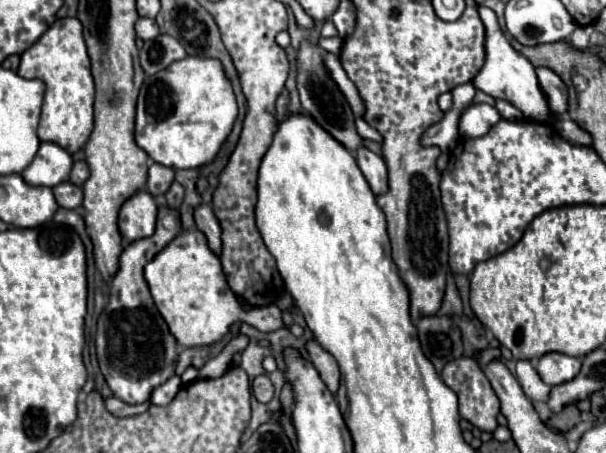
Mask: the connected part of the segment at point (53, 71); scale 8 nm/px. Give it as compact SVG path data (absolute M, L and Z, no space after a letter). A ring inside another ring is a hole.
M75 17L57 19L47 33L21 55L17 73L21 77L41 79L45 83L39 139L61 145L71 155L77 153L93 131L93 77L89 73L89 57L81 23Z

